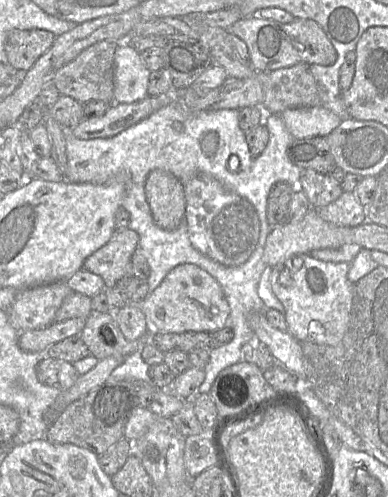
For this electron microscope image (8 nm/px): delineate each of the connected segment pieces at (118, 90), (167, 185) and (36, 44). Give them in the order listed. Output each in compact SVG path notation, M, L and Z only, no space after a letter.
M116 42L114 54L114 102L135 103L147 94L150 70L148 70L136 50L124 42Z
M154 169L147 176L145 193L156 225L168 231L177 229L185 218L182 183L169 171Z
M13 30L5 42L7 63L17 70L29 70L53 44L55 36L46 30Z

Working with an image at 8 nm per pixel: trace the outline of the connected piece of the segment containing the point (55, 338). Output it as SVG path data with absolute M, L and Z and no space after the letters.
M84 318L66 319L45 329L21 332L18 339L19 347L25 352L45 355L53 344L71 336L81 335L86 322L87 319Z

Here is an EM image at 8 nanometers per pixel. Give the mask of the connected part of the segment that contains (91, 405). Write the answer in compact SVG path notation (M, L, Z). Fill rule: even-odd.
M107 380L80 399L69 404L48 427L45 439L56 444L74 444L97 455L105 453L124 438L131 412L139 406L138 392L129 381Z

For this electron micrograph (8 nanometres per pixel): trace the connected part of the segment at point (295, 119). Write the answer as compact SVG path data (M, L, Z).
M321 106L290 109L281 114L285 126L295 139L328 137L341 119Z

